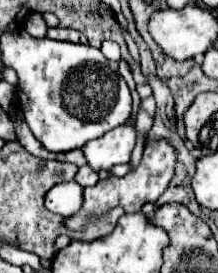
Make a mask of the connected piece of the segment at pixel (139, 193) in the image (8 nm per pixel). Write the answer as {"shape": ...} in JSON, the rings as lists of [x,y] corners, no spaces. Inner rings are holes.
{"shape":[[[149,139],[147,145],[145,145],[141,163],[131,173],[127,173],[125,177],[109,177],[107,181],[99,181],[95,187],[85,189],[85,193],[83,193],[85,201],[81,205],[81,211],[63,219],[65,227],[71,229],[71,231],[83,231],[85,225],[93,217],[105,215],[115,207],[123,207],[127,213],[137,213],[143,203],[147,203],[147,201],[155,203],[163,195],[165,187],[171,183],[173,173],[175,173],[175,163],[177,163],[177,151],[175,151],[175,147],[171,147],[169,141],[165,141],[165,139],[151,141]]]}

